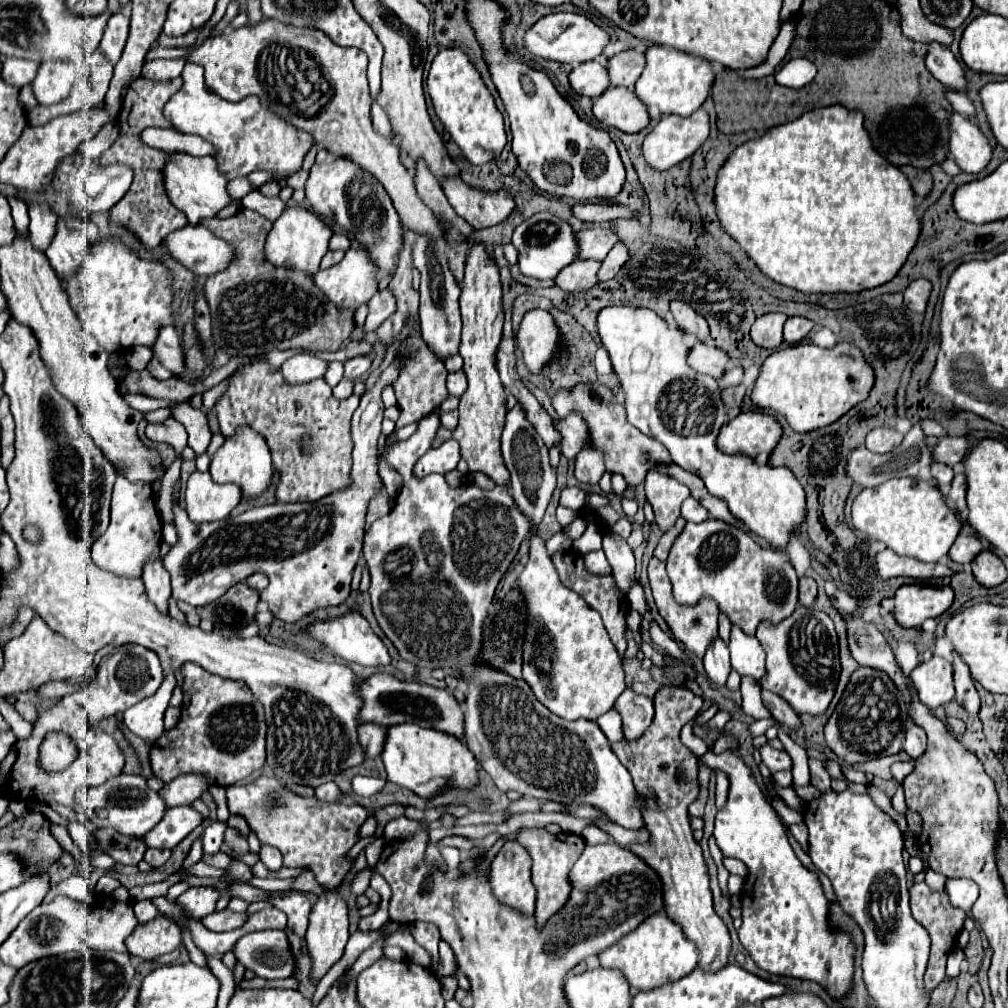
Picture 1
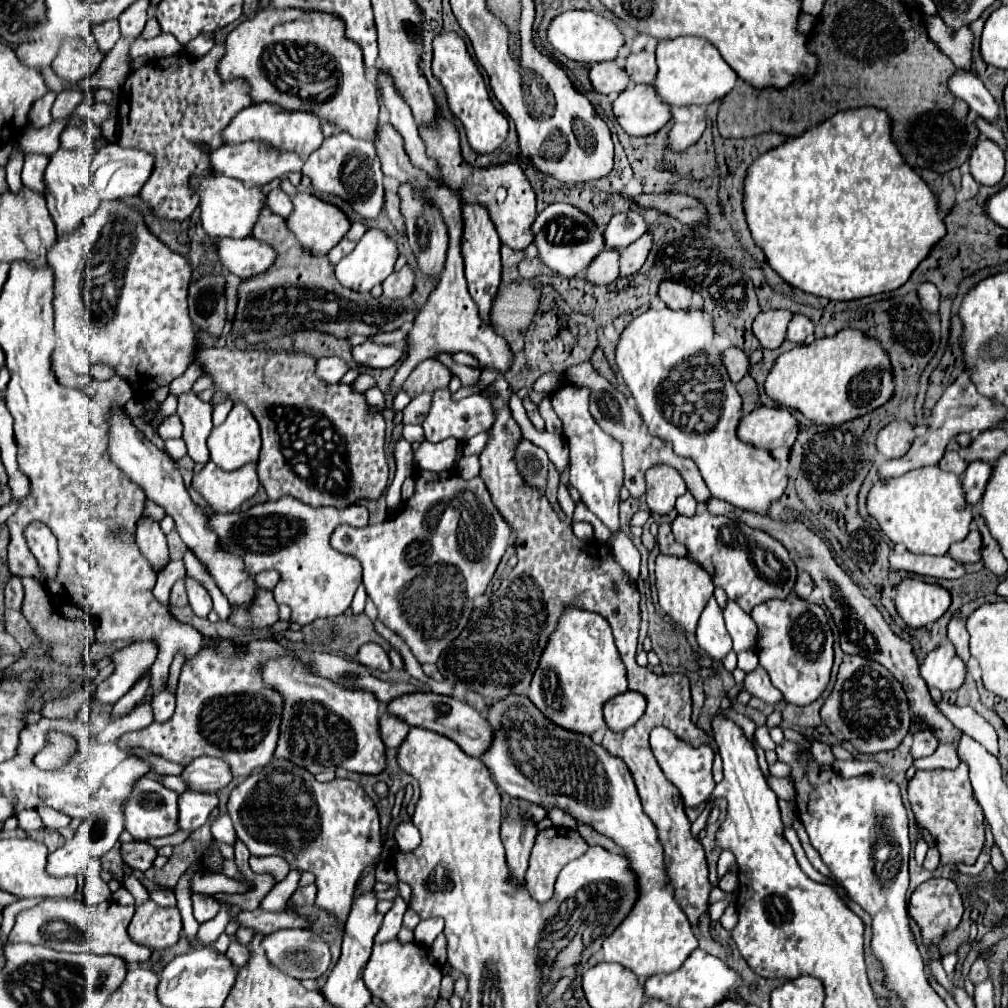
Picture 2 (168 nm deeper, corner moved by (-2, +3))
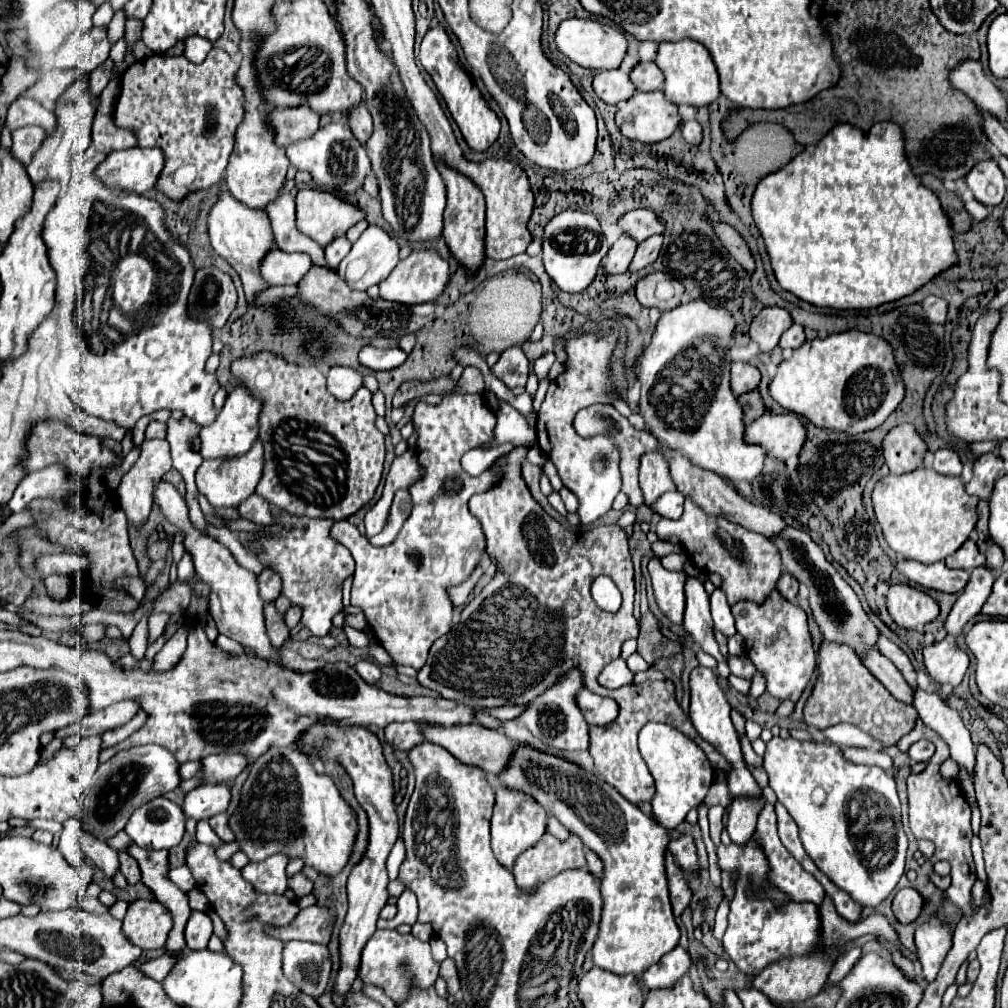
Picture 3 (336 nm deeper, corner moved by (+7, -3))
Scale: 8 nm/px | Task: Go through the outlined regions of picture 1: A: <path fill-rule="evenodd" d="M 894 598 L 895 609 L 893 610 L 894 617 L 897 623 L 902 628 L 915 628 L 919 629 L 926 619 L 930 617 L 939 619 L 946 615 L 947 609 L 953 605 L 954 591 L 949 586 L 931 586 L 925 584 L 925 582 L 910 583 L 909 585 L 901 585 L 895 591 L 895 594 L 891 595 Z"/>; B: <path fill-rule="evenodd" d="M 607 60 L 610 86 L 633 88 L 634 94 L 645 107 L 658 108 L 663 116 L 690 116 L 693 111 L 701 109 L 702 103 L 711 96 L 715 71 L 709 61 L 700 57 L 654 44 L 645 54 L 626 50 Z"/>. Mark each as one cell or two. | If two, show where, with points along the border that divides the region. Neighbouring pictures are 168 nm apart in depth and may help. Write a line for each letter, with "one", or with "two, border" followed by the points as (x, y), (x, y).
A: one
B: two, border (645, 54), (644, 66), (633, 87)

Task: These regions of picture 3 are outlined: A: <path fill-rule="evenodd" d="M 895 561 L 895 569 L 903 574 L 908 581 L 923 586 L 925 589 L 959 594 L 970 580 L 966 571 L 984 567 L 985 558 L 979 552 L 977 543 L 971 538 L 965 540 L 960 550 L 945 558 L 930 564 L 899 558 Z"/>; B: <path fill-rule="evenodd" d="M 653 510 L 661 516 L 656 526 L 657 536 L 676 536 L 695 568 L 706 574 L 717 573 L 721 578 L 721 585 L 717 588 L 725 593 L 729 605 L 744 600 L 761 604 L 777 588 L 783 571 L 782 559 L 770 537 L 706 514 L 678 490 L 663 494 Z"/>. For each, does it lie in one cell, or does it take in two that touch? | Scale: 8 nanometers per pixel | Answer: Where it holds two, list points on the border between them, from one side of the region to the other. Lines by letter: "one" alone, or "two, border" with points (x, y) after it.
A: two, border (944, 561), (949, 567), (966, 570)
B: two, border (685, 498), (683, 510), (679, 517), (676, 519), (661, 517)

